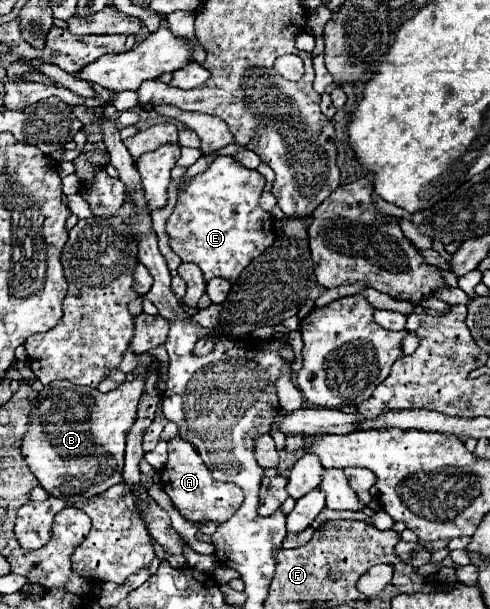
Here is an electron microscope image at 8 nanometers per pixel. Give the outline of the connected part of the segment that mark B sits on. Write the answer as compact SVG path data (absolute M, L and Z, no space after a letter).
M145 374L135 376L133 380L125 380L107 394L71 382L51 382L45 386L43 392L39 392L39 398L31 406L29 430L21 438L21 454L31 472L37 476L39 484L51 496L75 504L75 502L85 502L87 498L101 494L107 488L121 482L125 436L137 418L137 404L139 398L143 396L143 386L145 386Z

